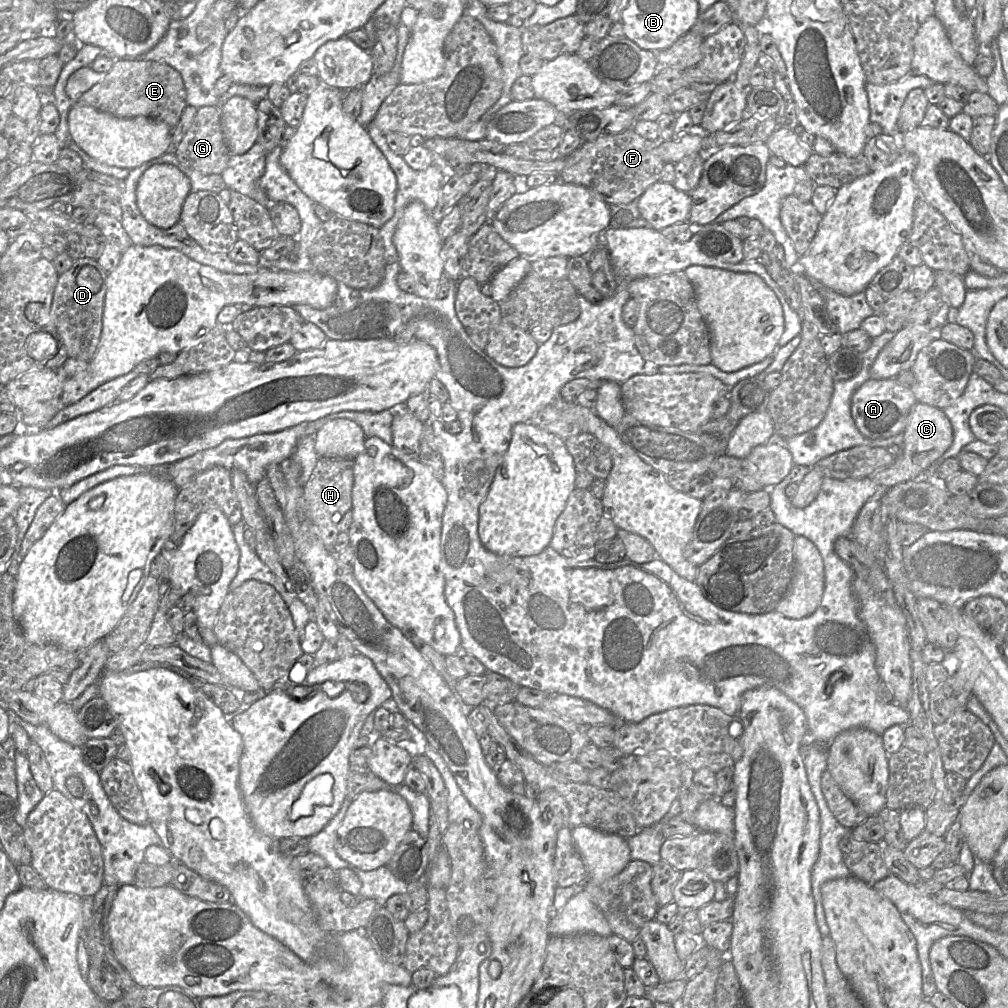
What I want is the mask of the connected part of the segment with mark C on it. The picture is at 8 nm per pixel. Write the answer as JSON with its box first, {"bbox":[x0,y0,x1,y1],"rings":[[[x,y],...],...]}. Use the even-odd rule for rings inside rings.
{"bbox":[872,402,952,488],"rings":[[[917,402],[913,405],[906,418],[900,456],[889,467],[875,472],[872,479],[883,488],[890,488],[899,483],[913,480],[921,476],[951,446],[952,441],[952,426],[944,411]]]}

